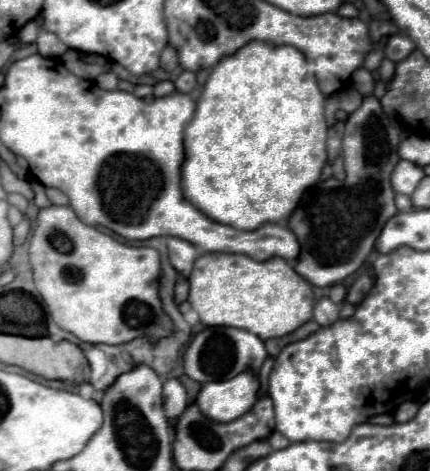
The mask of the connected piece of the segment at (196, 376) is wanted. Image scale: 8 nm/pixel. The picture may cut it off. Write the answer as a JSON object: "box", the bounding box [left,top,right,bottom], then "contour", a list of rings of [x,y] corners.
{"box":[183,327,267,383],"contour":[[[207,327],[193,337],[191,345],[183,355],[183,367],[187,377],[199,383],[227,381],[237,377],[243,371],[253,371],[255,375],[259,375],[259,369],[265,357],[267,357],[265,345],[257,335],[243,329],[233,329],[233,327]]]}

